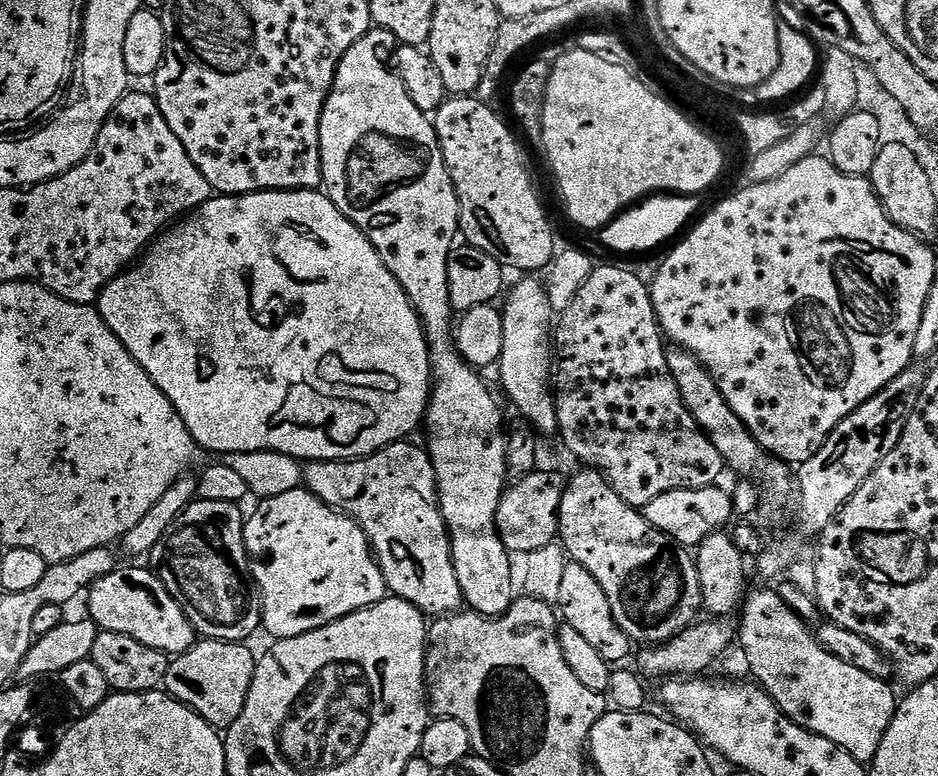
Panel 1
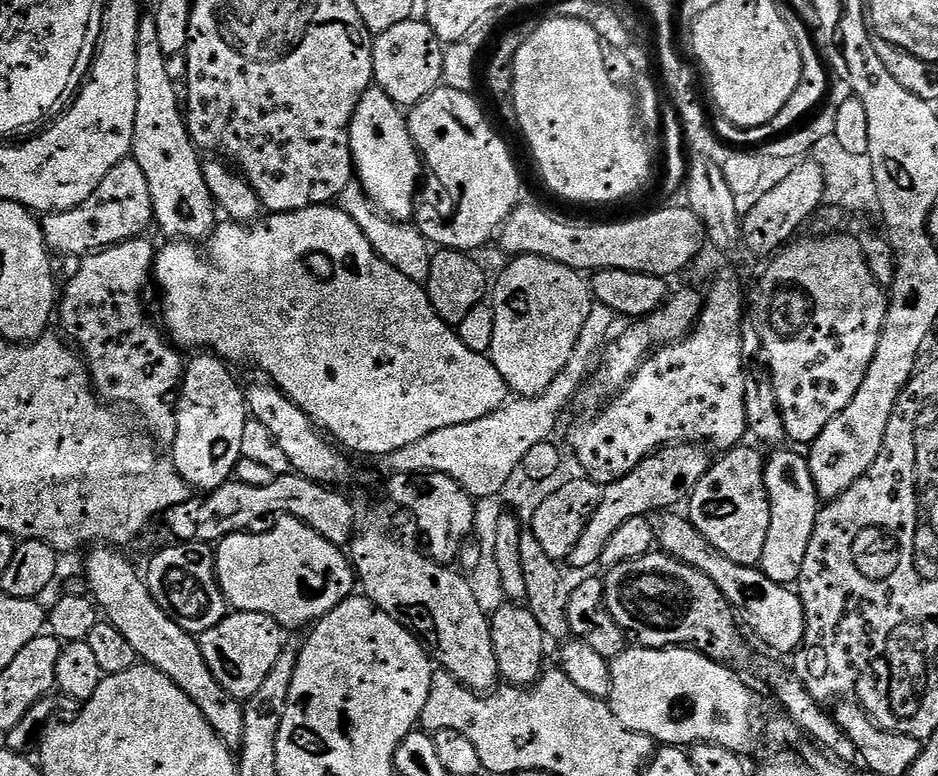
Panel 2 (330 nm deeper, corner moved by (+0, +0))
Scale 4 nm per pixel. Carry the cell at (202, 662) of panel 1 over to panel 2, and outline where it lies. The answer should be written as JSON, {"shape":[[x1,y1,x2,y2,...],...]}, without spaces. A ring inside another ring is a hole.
{"shape":[[229,611,218,626,199,633,202,658,206,658,206,666,222,682,222,688,230,693,235,700,247,702,255,692,266,682,274,662,284,652,286,647,286,629,274,618,266,614,254,614,253,612]]}

